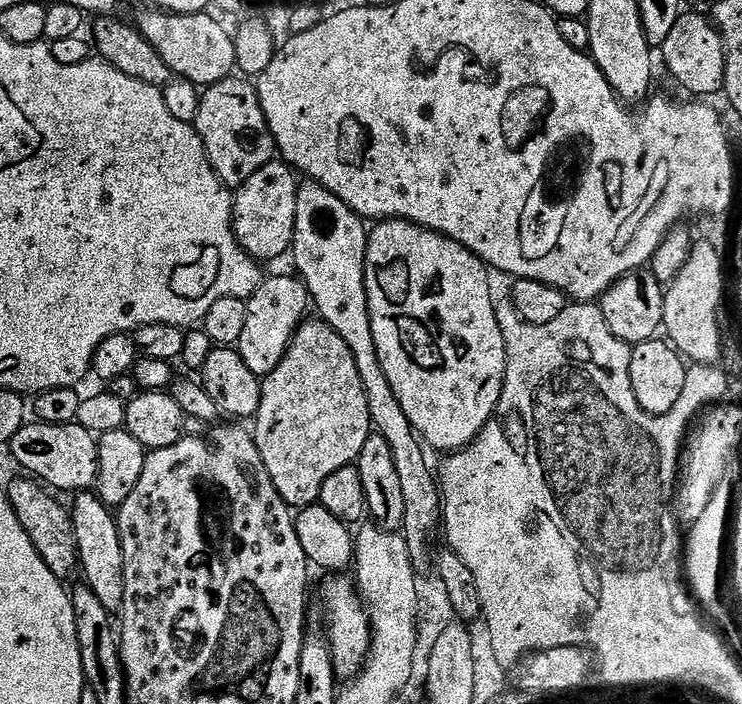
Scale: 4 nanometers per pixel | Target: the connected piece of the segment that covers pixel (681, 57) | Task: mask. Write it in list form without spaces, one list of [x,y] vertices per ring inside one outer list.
[[[685,11],[674,22],[674,30],[666,37],[662,45],[664,64],[668,72],[688,92],[693,92],[696,98],[712,98],[724,87],[724,71],[726,70],[726,54],[720,31],[707,15],[699,16],[696,12]]]

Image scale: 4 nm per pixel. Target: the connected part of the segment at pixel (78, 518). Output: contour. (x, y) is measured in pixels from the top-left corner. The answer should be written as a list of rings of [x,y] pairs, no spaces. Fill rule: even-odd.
[[[85,490],[75,493],[73,504],[70,504],[72,525],[78,546],[80,559],[79,571],[84,572],[83,583],[94,595],[98,602],[106,606],[106,610],[113,614],[119,613],[124,607],[126,582],[124,581],[124,555],[122,554],[122,538],[116,525],[113,509],[103,504],[95,491]]]

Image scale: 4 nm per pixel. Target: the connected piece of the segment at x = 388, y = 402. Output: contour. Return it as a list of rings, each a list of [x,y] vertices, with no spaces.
[[[313,183],[312,192],[302,190],[298,194],[298,214],[294,222],[294,238],[290,249],[290,256],[296,259],[295,271],[299,279],[308,287],[311,303],[318,311],[319,319],[325,320],[333,330],[350,346],[350,354],[354,354],[354,362],[358,362],[358,374],[362,374],[362,390],[366,390],[366,402],[370,406],[370,418],[373,429],[386,442],[390,442],[390,454],[394,454],[394,470],[398,470],[398,479],[402,481],[402,499],[406,501],[406,514],[402,525],[402,535],[406,546],[410,550],[410,558],[417,569],[424,570],[429,567],[430,552],[428,547],[432,544],[432,535],[438,532],[442,524],[442,497],[434,468],[428,465],[424,457],[425,445],[421,437],[413,428],[410,418],[406,418],[406,410],[398,402],[394,390],[390,386],[390,378],[382,370],[382,362],[378,362],[378,350],[374,346],[374,330],[370,326],[370,313],[368,312],[368,295],[364,285],[364,259],[368,249],[369,229],[364,228],[365,221],[356,212],[342,202],[334,194],[330,194],[321,184]]]

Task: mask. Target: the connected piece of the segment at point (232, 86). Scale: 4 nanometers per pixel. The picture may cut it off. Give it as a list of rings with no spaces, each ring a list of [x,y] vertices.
[[[248,78],[236,79],[219,80],[203,89],[194,127],[213,165],[219,166],[229,181],[242,182],[269,164],[278,149],[260,105],[255,83]]]

